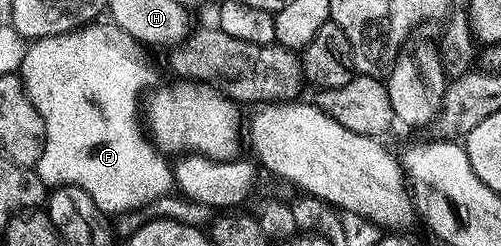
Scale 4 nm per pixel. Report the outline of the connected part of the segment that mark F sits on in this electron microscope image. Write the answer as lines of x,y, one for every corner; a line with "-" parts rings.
94,23
32,42
23,55
19,76
25,94
45,124
45,150
35,166
37,176
49,187
79,187
91,195
95,207
99,207
102,213
120,215
168,194
175,182
170,164
160,157
158,146
143,128
141,88
148,83
149,73
141,62
133,58
139,50
139,42
118,25
101,24

